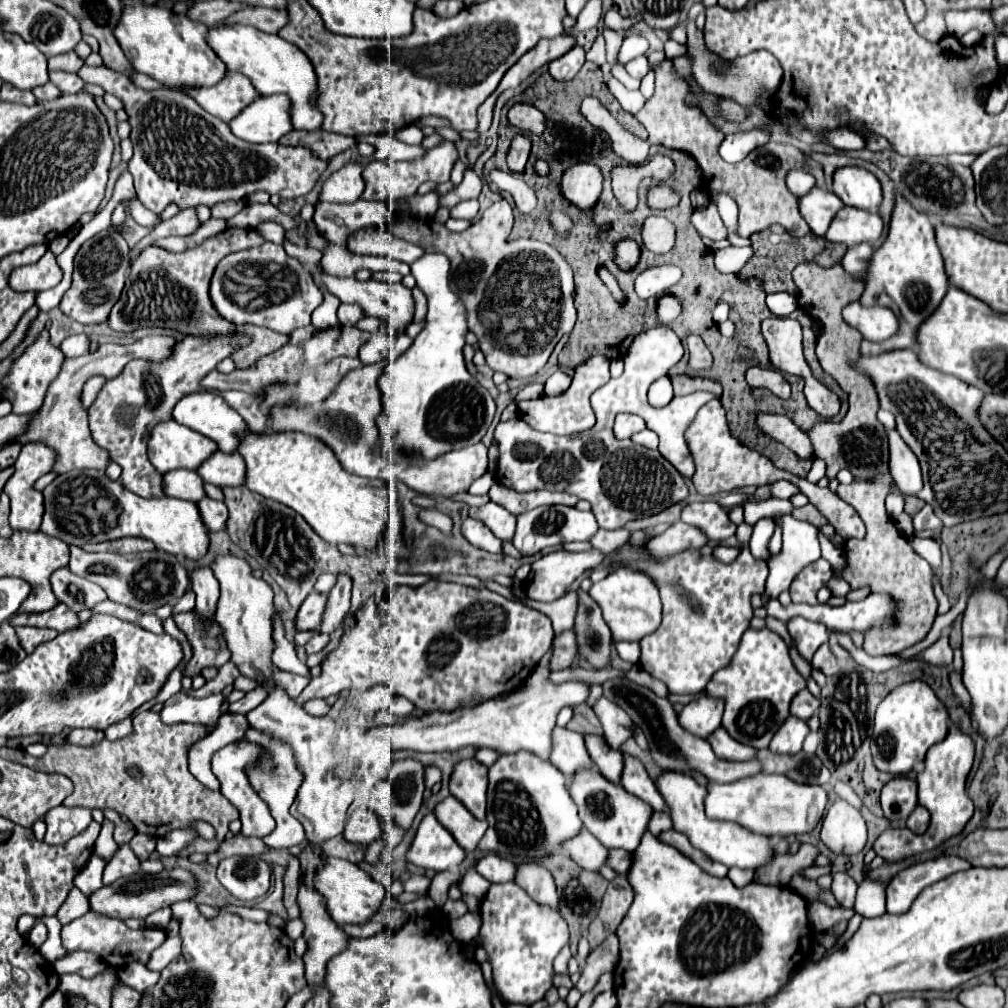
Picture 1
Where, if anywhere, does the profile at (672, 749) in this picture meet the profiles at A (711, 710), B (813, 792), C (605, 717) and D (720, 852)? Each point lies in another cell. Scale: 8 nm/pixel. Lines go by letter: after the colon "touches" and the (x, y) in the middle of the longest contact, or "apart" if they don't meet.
A: touches (687, 730)
B: touches (735, 780)
C: touches (618, 706)
D: touches (677, 772)

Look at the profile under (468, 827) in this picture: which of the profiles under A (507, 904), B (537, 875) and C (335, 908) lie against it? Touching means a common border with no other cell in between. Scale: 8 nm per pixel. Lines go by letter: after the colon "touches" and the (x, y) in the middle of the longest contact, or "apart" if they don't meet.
A: apart
B: apart
C: apart

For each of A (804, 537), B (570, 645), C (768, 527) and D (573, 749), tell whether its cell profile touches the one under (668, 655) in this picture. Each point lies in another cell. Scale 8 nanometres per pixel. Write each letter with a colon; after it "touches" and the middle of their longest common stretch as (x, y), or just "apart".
A: touches (766, 577)
B: apart
C: touches (751, 552)
D: apart

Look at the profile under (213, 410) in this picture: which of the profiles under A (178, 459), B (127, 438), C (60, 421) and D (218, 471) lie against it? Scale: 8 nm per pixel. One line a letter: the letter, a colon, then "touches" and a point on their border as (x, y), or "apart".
A: touches (197, 432)
B: touches (180, 399)
C: apart
D: touches (227, 452)

